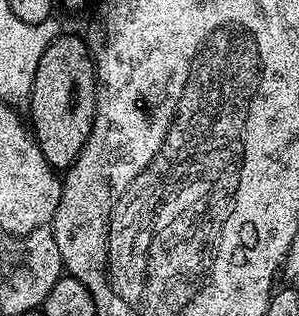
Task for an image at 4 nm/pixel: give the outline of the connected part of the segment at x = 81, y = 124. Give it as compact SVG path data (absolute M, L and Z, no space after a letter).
M60 34L41 55L29 99L31 124L35 127L33 139L39 153L43 155L45 162L50 164L52 169L66 170L70 168L71 163L81 154L95 121L96 95L95 61L91 58L91 50L87 46L86 39L82 35L66 36L66 34Z

